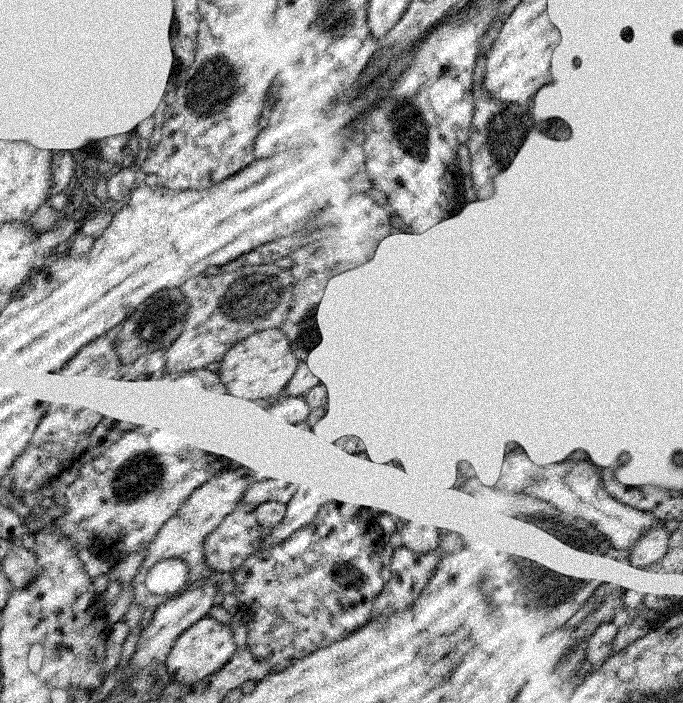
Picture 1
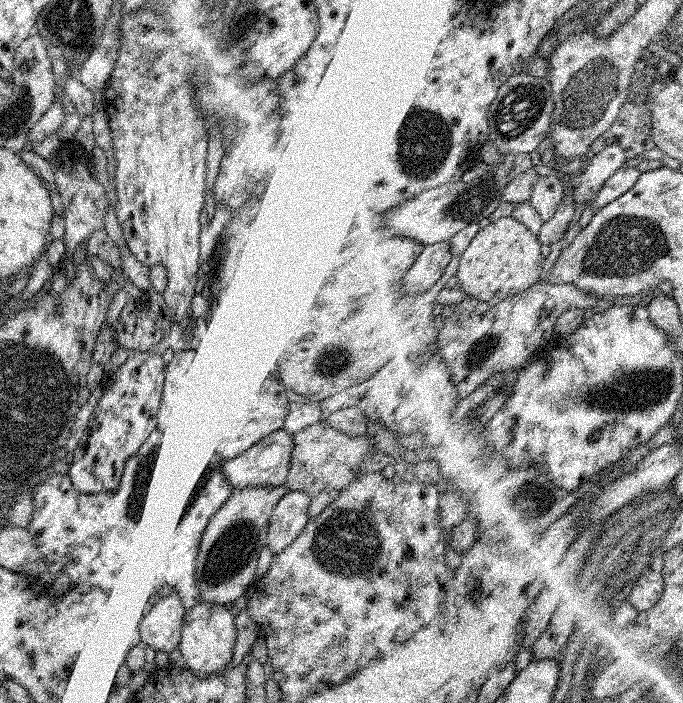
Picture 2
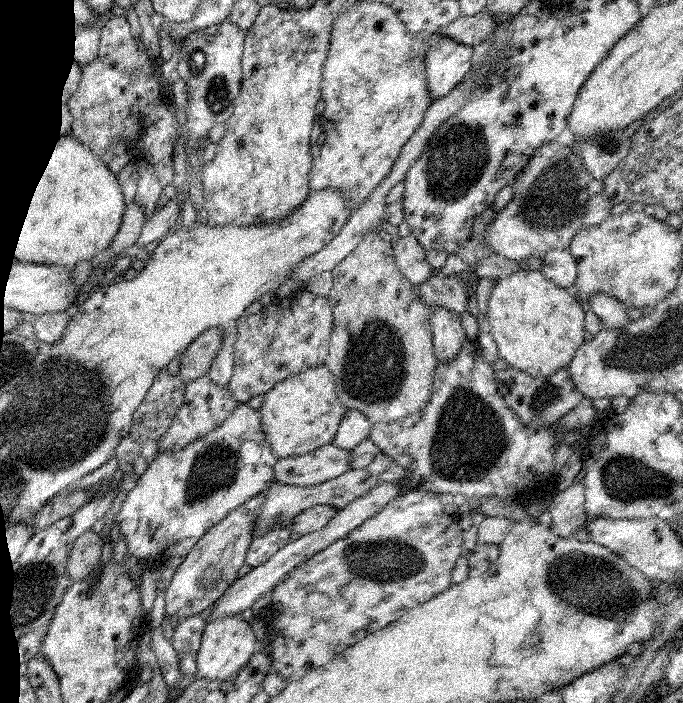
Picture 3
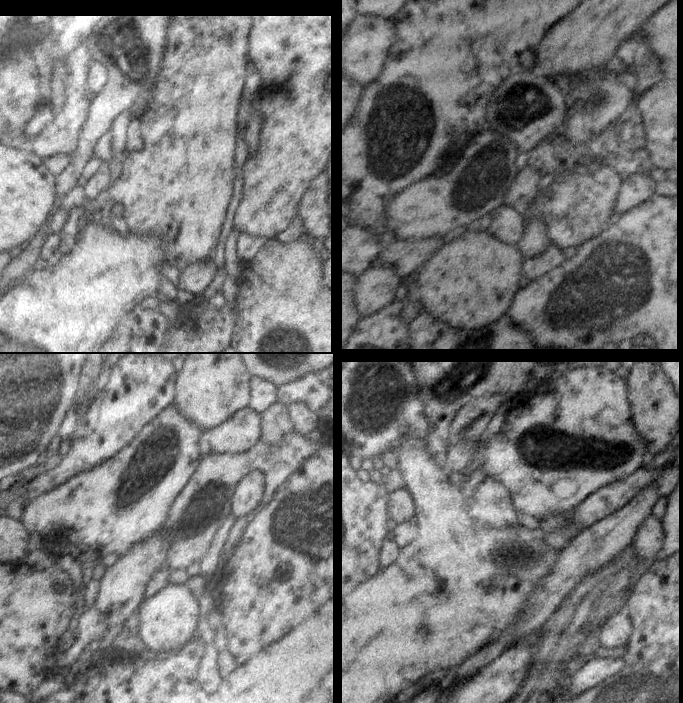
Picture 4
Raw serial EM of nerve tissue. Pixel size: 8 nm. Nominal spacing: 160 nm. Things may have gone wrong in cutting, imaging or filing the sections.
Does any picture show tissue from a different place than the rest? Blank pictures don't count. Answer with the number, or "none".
none

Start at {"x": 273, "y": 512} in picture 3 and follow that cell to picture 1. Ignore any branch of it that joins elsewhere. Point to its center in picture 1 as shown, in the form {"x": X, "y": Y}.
{"x": 281, "y": 490}

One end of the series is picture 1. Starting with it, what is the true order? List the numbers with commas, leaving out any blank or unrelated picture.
1, 3, 4, 2

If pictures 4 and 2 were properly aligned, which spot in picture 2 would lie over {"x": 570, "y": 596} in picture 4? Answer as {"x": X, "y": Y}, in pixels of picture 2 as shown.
{"x": 602, "y": 567}

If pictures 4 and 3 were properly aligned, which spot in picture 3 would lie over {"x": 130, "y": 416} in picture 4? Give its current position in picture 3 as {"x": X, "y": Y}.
{"x": 197, "y": 432}

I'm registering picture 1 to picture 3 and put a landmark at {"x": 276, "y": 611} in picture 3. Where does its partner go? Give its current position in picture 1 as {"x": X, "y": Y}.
{"x": 249, "y": 604}

